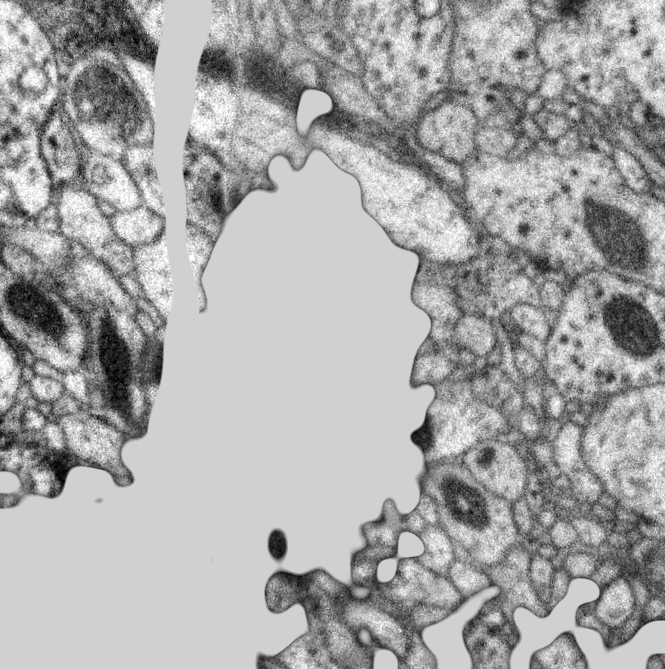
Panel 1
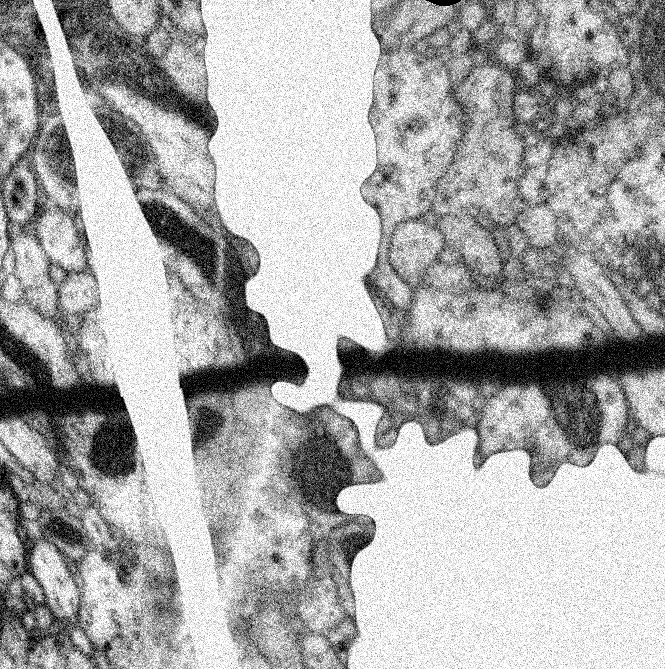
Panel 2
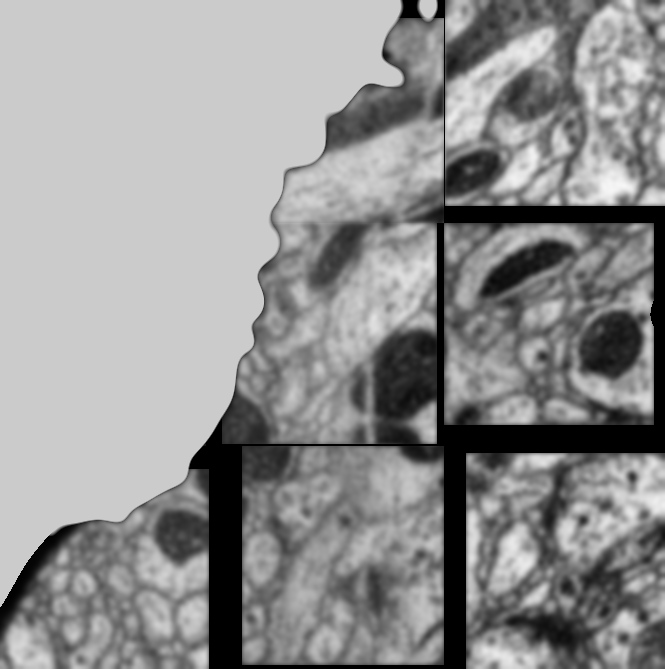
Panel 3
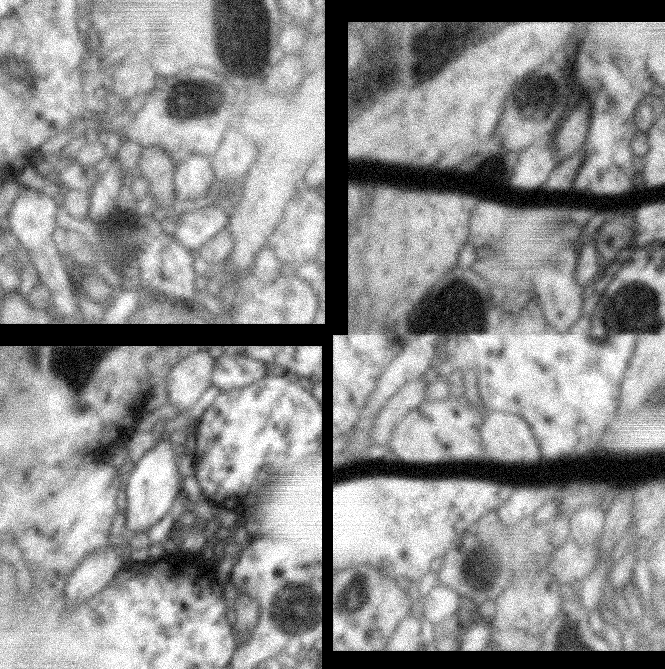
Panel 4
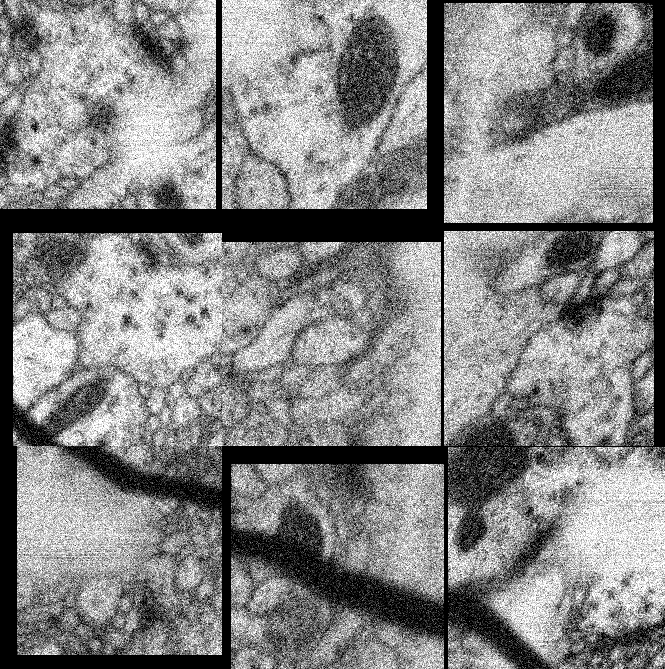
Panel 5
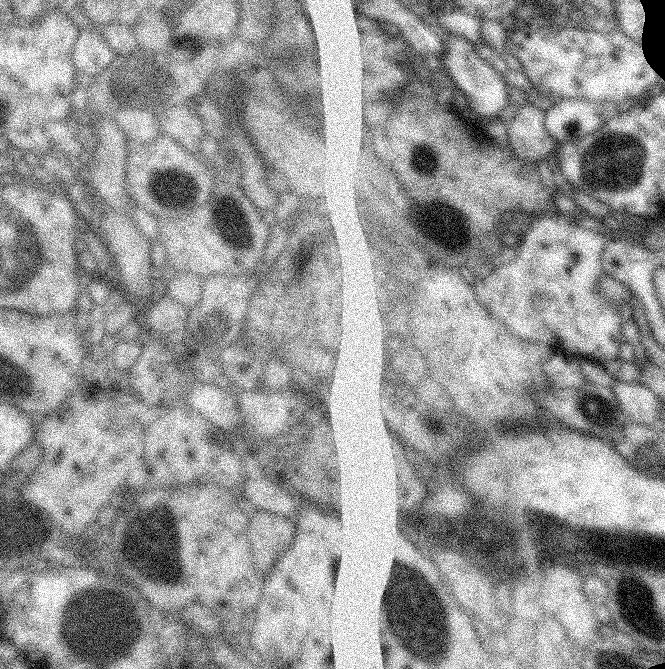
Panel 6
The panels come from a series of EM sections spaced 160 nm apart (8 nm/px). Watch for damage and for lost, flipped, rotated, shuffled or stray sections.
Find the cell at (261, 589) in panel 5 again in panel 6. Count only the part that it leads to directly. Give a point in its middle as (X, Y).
(140, 125)

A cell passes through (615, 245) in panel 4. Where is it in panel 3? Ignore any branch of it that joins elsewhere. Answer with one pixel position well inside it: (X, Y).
(587, 266)

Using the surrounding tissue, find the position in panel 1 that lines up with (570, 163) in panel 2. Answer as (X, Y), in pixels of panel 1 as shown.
(574, 19)

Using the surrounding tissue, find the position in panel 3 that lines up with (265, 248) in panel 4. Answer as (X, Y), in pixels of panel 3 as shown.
(299, 646)

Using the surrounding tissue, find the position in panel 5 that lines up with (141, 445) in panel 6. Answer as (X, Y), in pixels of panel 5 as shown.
(191, 316)

